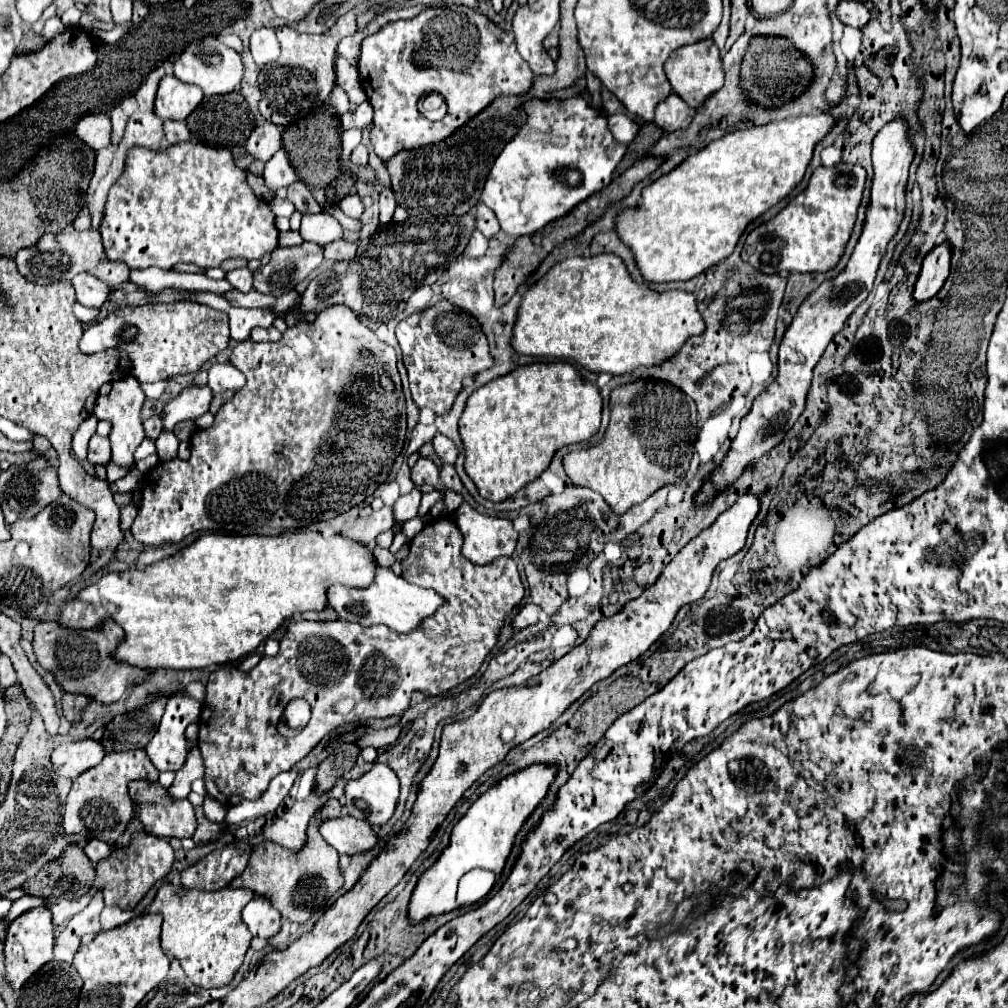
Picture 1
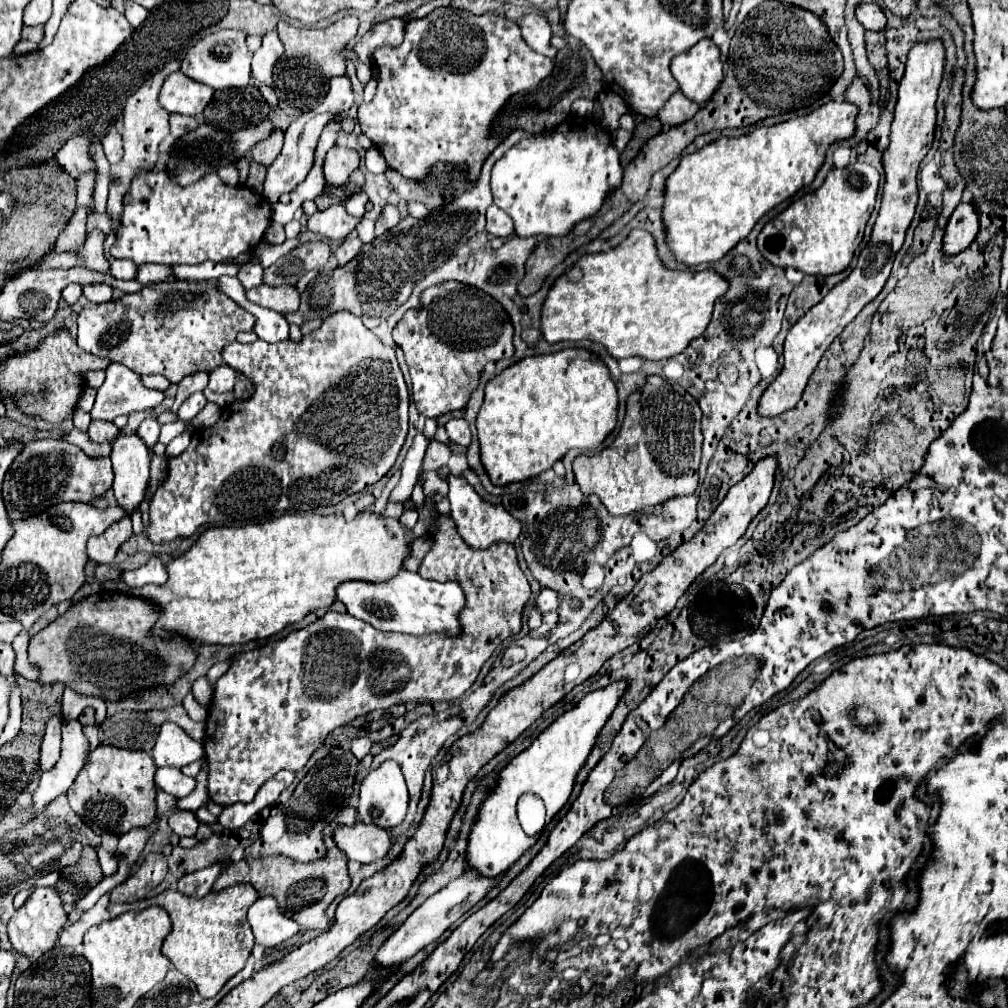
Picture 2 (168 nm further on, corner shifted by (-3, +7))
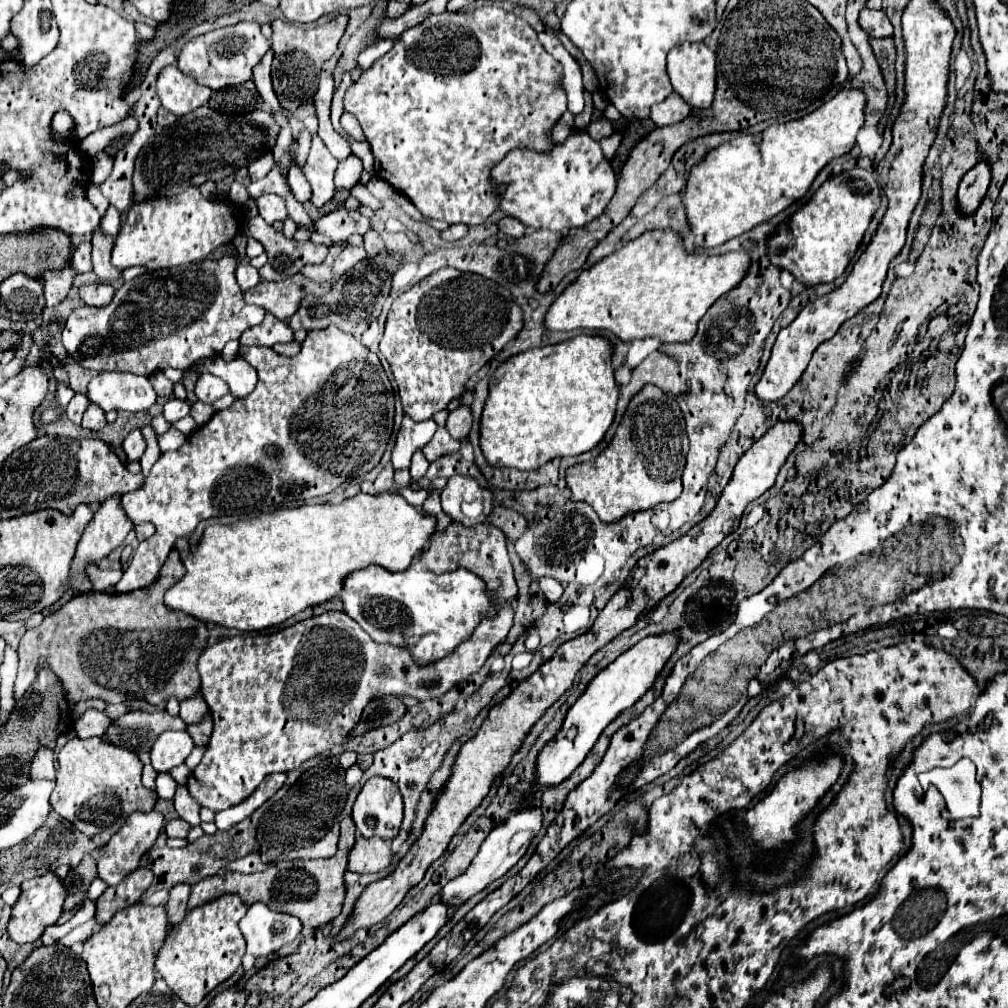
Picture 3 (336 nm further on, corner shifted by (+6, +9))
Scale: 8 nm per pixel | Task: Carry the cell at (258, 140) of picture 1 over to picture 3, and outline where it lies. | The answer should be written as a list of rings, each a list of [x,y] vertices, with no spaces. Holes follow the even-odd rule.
[[[262,154],[258,160],[254,160],[254,162],[248,166],[248,176],[250,176],[250,180],[256,182],[256,180],[264,178],[264,176],[272,170],[272,164],[274,164],[272,154]]]

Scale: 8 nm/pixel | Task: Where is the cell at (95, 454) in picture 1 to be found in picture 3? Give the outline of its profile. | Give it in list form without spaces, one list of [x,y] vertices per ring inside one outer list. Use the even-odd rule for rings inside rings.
[[[90,404],[90,406],[86,408],[86,412],[84,412],[82,426],[84,426],[84,428],[90,428],[90,430],[94,430],[94,432],[100,432],[100,430],[106,426],[106,414],[102,412],[102,408]]]

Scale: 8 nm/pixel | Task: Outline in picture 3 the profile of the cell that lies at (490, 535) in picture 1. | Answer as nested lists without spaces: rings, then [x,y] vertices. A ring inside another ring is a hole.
[[[452,476],[452,478],[448,478],[448,484],[442,490],[440,498],[442,498],[444,512],[452,520],[456,520],[456,522],[464,520],[464,514],[460,510],[460,504],[464,500],[468,500],[468,502],[470,500],[482,500],[482,504],[484,504],[484,516],[488,516],[490,510],[492,510],[492,492],[486,490],[486,488],[482,488],[470,476]]]

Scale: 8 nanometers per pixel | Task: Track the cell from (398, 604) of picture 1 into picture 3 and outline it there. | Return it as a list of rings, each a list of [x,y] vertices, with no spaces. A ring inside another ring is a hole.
[[[368,566],[346,578],[340,598],[344,602],[344,612],[376,642],[386,642],[378,630],[392,628],[392,646],[410,650],[414,664],[418,666],[450,656],[466,638],[470,638],[484,618],[494,618],[498,614],[498,606],[488,596],[482,578],[468,570],[434,574],[416,568],[390,572],[382,566]]]

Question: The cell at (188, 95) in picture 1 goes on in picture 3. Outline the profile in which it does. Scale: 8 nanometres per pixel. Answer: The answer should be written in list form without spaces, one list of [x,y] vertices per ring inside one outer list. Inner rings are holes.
[[[176,64],[164,66],[156,82],[156,92],[160,96],[162,106],[176,116],[184,116],[190,110],[206,106],[212,94],[210,88],[200,86],[190,76],[182,74]]]

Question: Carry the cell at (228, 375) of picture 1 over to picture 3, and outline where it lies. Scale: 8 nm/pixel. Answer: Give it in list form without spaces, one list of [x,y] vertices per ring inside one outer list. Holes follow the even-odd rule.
[[[208,372],[200,374],[200,378],[198,378],[196,386],[194,386],[194,394],[198,396],[198,400],[202,400],[206,404],[212,404],[214,400],[226,396],[228,392],[230,392],[228,384],[222,378],[218,378],[214,374],[208,374]]]

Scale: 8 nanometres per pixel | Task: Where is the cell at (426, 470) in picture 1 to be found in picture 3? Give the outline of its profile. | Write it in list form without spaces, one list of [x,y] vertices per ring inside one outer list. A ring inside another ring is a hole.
[[[438,428],[434,438],[422,448],[428,462],[434,462],[436,458],[440,458],[444,454],[450,454],[450,452],[458,452],[458,450],[460,450],[460,442],[450,438],[446,428]]]

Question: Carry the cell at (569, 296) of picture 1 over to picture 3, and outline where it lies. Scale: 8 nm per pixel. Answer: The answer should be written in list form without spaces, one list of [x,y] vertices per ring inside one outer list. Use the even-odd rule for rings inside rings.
[[[650,230],[630,240],[618,252],[606,256],[590,270],[584,270],[578,280],[574,280],[550,306],[546,314],[546,328],[550,330],[576,330],[576,328],[592,328],[592,330],[610,330],[624,342],[632,342],[638,338],[660,338],[662,342],[690,342],[696,334],[700,318],[706,310],[726,292],[742,282],[742,278],[750,270],[750,256],[742,250],[728,252],[722,256],[706,256],[696,252],[686,252],[684,238],[680,232],[666,230]]]

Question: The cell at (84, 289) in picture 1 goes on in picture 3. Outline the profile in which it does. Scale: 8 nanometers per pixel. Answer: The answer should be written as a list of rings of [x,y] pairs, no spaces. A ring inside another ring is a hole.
[[[94,282],[94,284],[84,284],[80,288],[80,298],[88,306],[106,306],[112,302],[114,296],[114,286],[108,282]]]

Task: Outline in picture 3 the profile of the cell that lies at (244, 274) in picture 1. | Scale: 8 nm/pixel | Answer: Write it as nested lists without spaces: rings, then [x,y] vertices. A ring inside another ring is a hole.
[[[238,264],[236,278],[238,278],[238,284],[240,284],[242,290],[250,290],[252,286],[256,286],[260,282],[258,270],[254,266],[250,266],[250,264]]]

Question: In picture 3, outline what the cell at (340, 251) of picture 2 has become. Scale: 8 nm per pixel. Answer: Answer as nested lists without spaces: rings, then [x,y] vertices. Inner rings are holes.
[[[346,246],[342,252],[340,252],[340,256],[336,258],[336,262],[334,262],[334,276],[336,278],[340,278],[342,274],[346,274],[346,270],[350,270],[356,262],[360,262],[360,260],[364,260],[366,258],[366,250],[364,248],[356,248],[356,246]]]

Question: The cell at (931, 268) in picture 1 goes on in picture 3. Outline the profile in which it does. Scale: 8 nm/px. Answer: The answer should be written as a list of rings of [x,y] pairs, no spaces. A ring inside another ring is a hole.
[[[988,160],[978,162],[970,172],[964,174],[964,178],[958,186],[958,204],[960,204],[962,212],[970,214],[978,208],[978,204],[982,202],[988,186],[990,186],[990,178],[992,178],[992,172],[990,172]]]

